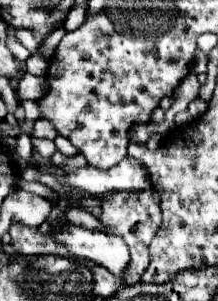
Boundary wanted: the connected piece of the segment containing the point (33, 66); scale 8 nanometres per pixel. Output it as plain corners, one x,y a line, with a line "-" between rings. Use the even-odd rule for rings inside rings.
32,55
26,61
27,72
36,76
43,76
49,68
49,61
39,55

